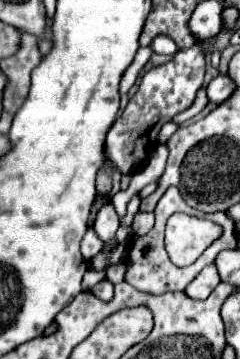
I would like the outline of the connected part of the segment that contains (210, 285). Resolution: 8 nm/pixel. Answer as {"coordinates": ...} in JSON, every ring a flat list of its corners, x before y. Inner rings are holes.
{"coordinates":[[208,265,188,287,186,287,186,293,192,295,194,299,206,299,214,287,220,283,220,277,218,277,218,271,214,265]]}

